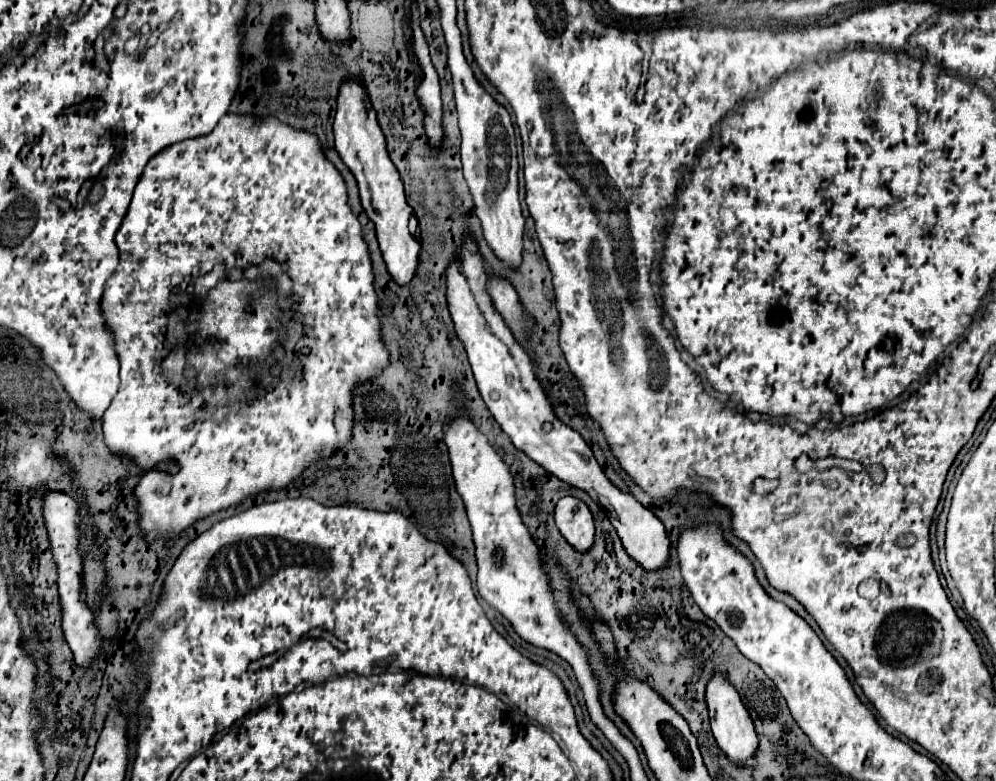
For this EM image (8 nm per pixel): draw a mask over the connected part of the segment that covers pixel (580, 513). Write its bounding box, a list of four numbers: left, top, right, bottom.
[555,497,593,553]

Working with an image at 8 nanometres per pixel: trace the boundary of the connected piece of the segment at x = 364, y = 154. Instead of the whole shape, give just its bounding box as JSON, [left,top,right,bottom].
[333,81,419,283]

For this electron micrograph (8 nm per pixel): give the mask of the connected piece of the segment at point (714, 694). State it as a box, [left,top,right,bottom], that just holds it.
[705,673,757,763]

